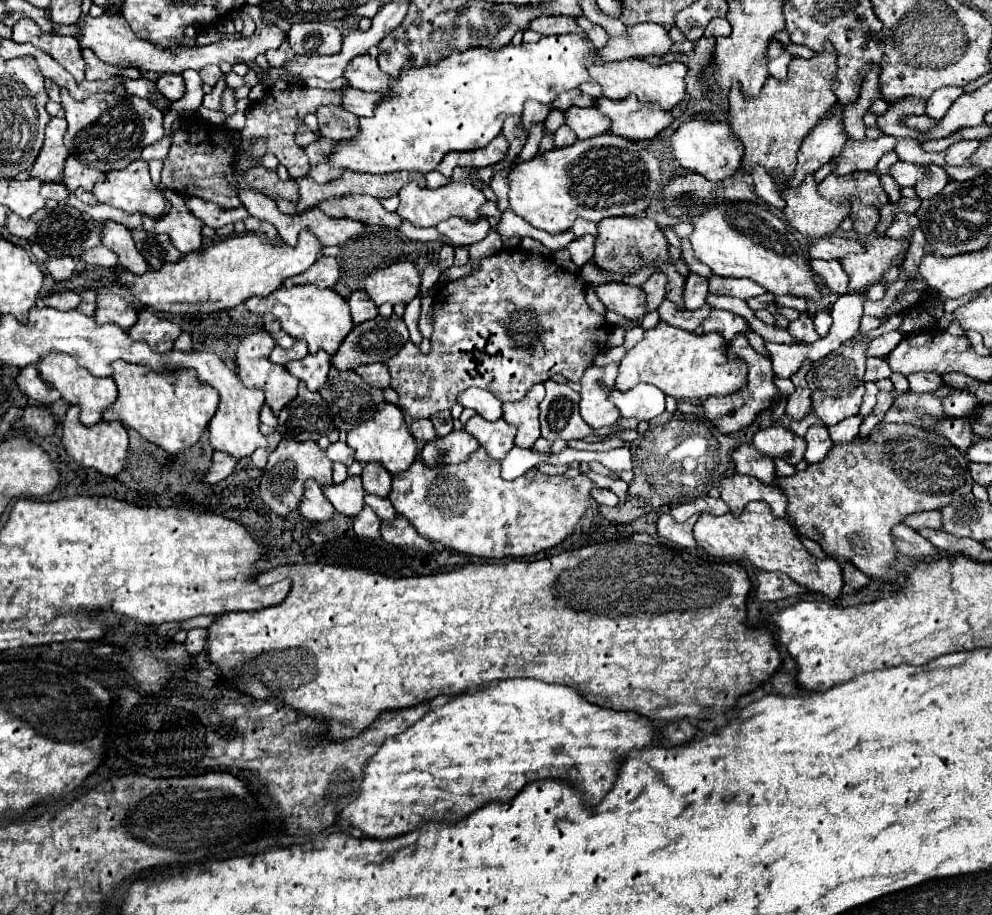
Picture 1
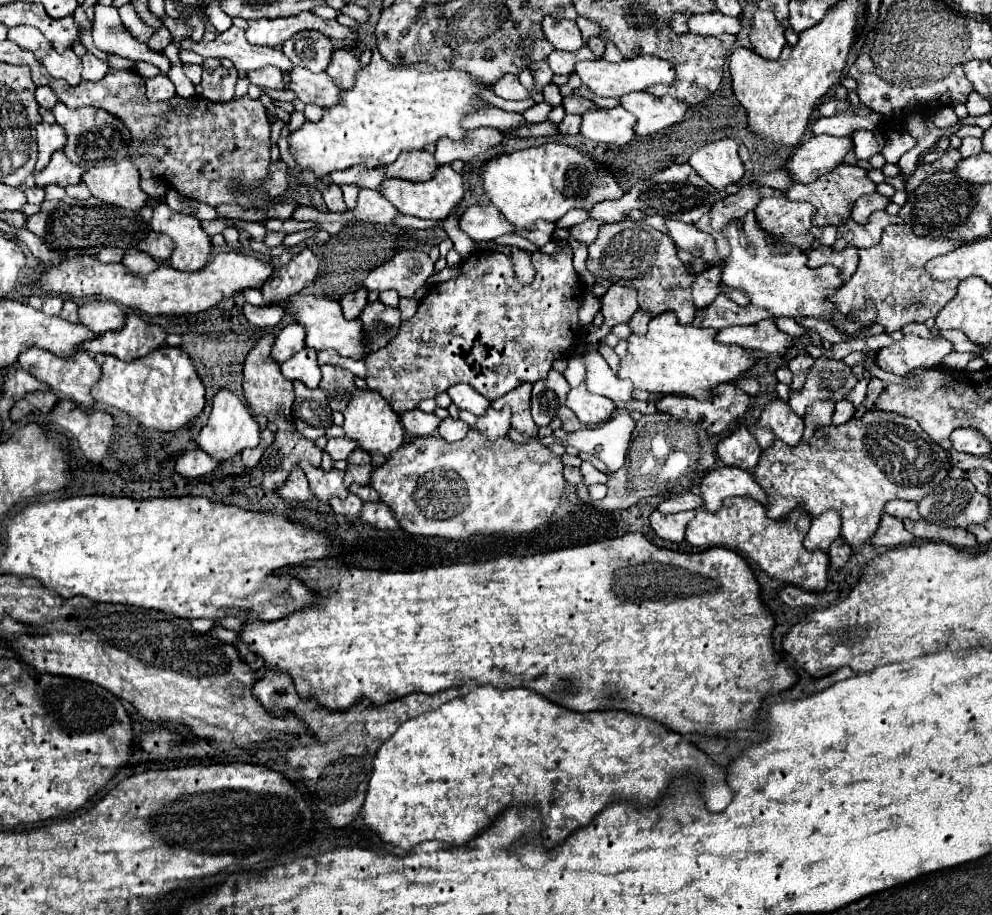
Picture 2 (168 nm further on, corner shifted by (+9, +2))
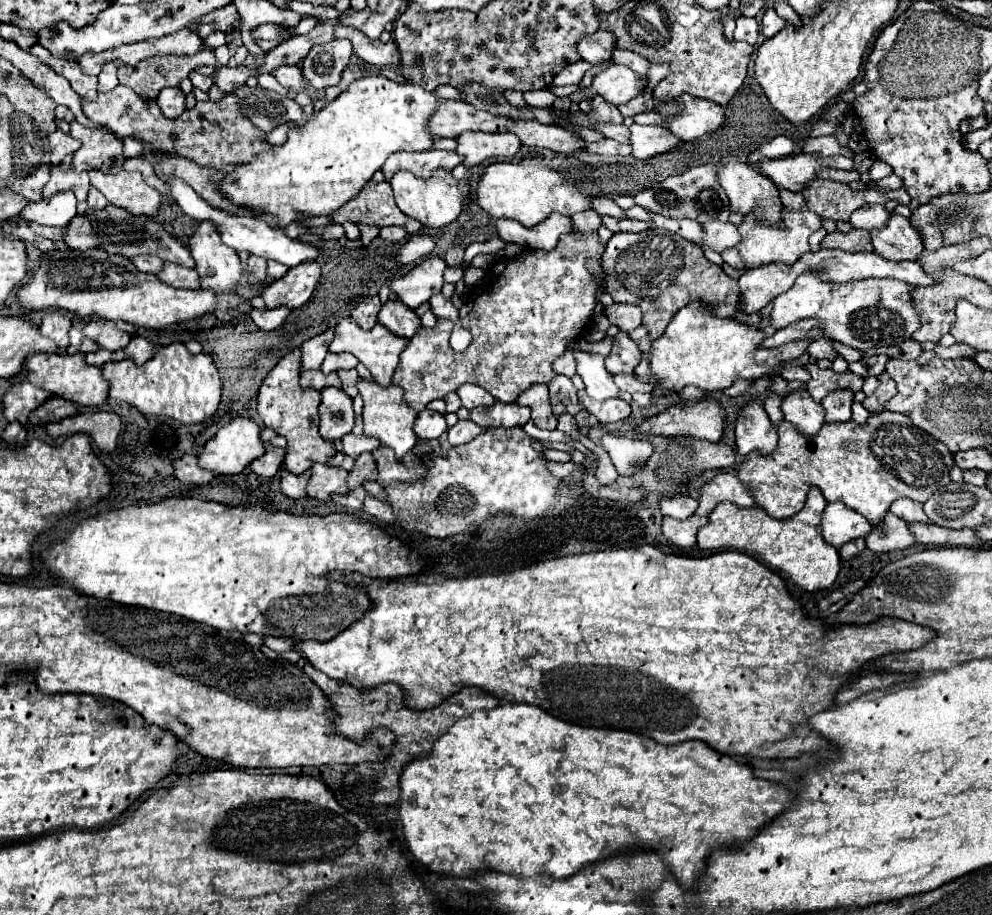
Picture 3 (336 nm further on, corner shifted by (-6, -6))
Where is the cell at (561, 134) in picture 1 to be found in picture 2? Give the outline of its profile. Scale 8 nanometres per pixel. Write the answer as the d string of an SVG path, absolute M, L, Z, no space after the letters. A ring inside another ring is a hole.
M566 115L564 121L558 125L560 133L564 133L564 135L578 135L580 133L580 121L582 121L582 115Z

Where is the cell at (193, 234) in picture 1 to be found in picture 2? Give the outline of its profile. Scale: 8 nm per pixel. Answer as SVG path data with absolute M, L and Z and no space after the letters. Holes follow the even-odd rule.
M160 203L154 209L150 225L154 231L174 239L176 251L170 257L170 265L174 269L196 273L208 263L208 257L212 255L212 243L196 217L176 213L166 203Z

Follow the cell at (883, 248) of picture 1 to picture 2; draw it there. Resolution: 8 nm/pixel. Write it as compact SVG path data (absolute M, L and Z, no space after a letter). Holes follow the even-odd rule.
M888 225L882 233L882 241L870 249L860 249L860 263L850 281L836 293L836 307L842 315L856 319L864 309L866 299L874 301L878 311L878 323L890 335L902 329L906 323L924 323L936 317L938 311L956 295L958 281L936 281L924 271L924 263L936 255L958 249L966 241L948 241L946 237L918 237L910 225Z

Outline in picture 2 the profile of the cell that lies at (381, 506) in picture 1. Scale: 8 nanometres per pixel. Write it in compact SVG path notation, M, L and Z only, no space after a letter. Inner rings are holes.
M350 485L350 491L356 493L362 501L378 501L378 493L370 485Z

